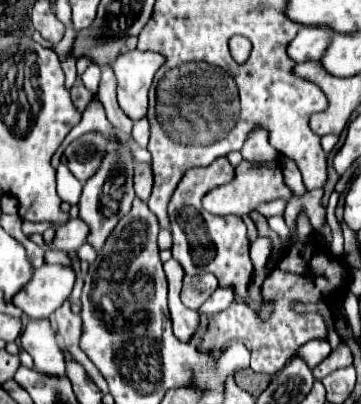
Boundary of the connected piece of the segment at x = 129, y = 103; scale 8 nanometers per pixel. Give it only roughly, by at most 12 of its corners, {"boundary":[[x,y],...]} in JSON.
{"boundary":[[128,50],[112,68],[118,106],[146,116],[148,90],[164,58]]}

